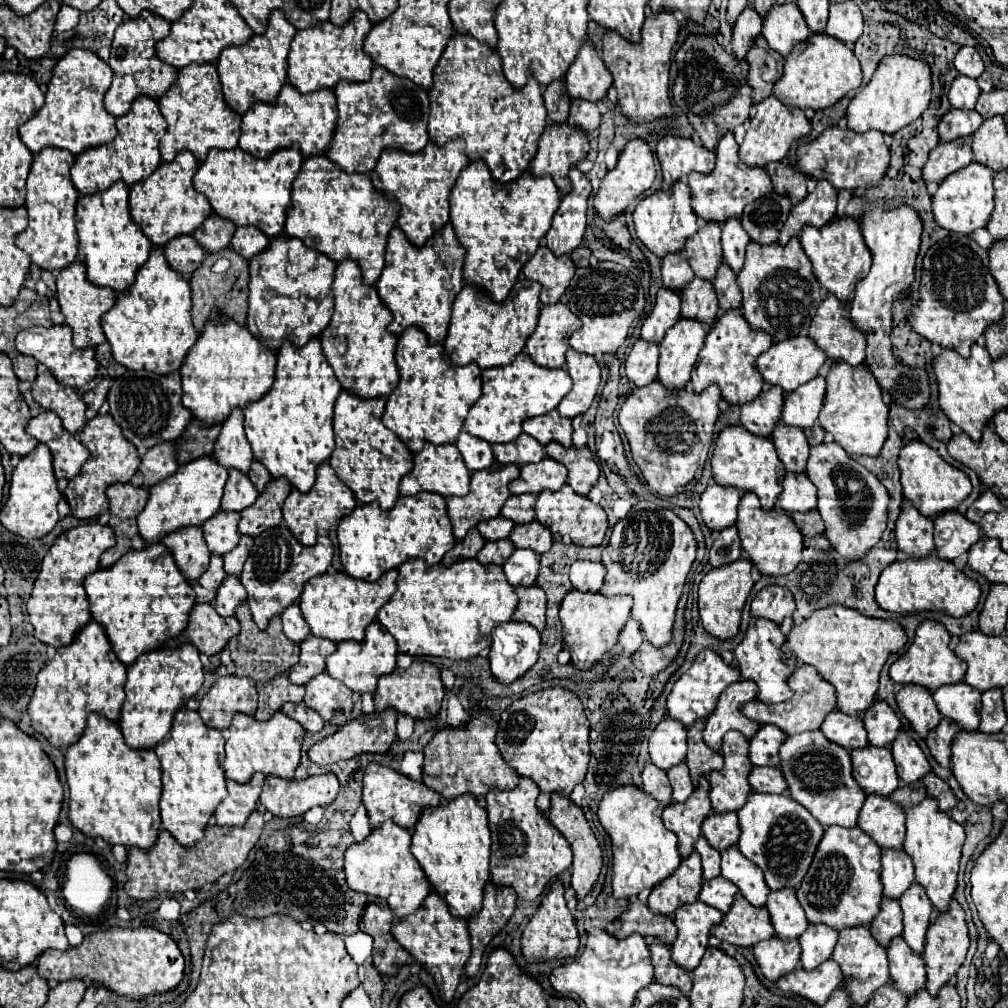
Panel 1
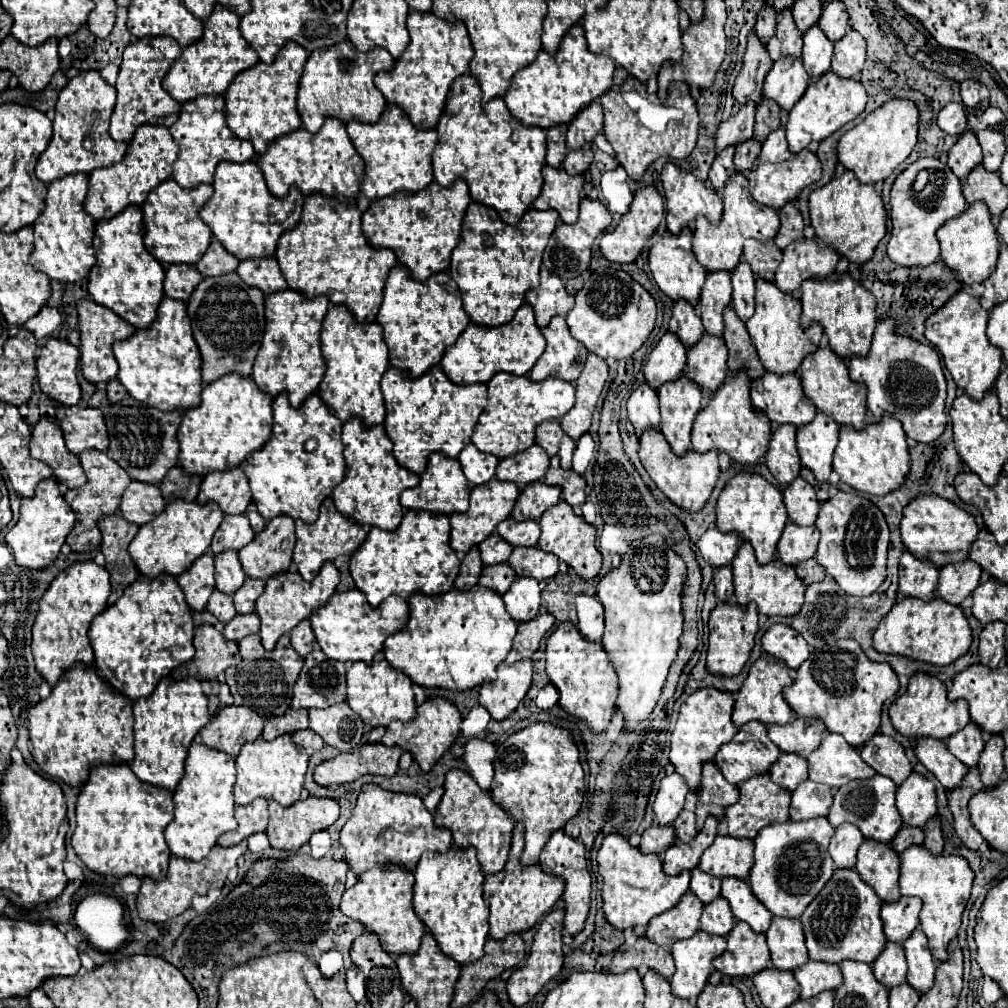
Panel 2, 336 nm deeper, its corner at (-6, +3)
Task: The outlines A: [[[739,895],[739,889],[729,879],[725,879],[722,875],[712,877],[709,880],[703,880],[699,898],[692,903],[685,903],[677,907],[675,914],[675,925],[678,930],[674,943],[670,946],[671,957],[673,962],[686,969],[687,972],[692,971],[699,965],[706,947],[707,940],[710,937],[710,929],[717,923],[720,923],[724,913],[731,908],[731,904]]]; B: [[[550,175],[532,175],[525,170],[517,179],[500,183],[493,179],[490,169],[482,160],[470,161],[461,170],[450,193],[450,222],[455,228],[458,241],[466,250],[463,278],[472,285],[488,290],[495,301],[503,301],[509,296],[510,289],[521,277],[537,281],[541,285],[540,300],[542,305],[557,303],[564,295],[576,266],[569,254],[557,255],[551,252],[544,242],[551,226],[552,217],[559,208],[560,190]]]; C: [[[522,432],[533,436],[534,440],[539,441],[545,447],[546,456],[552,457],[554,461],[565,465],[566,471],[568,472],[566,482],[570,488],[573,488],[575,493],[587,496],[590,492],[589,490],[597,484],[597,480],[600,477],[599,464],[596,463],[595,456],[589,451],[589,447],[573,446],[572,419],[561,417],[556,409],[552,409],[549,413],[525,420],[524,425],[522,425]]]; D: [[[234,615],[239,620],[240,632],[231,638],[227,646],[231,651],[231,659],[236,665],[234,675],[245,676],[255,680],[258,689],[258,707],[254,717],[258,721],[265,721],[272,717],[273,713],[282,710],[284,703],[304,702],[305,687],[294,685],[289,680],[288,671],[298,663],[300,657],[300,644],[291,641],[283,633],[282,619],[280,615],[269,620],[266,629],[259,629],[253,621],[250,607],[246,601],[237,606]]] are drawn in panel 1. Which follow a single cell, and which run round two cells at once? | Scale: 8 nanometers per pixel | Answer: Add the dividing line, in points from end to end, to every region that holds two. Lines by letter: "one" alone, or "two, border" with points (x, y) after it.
A: two, border (698, 898), (711, 905), (723, 913)
B: two, border (544, 242), (521, 267), (521, 276)
C: two, border (572, 446), (565, 447), (557, 440), (552, 440), (545, 447)
D: two, border (287, 674), (275, 674), (261, 686), (260, 690)

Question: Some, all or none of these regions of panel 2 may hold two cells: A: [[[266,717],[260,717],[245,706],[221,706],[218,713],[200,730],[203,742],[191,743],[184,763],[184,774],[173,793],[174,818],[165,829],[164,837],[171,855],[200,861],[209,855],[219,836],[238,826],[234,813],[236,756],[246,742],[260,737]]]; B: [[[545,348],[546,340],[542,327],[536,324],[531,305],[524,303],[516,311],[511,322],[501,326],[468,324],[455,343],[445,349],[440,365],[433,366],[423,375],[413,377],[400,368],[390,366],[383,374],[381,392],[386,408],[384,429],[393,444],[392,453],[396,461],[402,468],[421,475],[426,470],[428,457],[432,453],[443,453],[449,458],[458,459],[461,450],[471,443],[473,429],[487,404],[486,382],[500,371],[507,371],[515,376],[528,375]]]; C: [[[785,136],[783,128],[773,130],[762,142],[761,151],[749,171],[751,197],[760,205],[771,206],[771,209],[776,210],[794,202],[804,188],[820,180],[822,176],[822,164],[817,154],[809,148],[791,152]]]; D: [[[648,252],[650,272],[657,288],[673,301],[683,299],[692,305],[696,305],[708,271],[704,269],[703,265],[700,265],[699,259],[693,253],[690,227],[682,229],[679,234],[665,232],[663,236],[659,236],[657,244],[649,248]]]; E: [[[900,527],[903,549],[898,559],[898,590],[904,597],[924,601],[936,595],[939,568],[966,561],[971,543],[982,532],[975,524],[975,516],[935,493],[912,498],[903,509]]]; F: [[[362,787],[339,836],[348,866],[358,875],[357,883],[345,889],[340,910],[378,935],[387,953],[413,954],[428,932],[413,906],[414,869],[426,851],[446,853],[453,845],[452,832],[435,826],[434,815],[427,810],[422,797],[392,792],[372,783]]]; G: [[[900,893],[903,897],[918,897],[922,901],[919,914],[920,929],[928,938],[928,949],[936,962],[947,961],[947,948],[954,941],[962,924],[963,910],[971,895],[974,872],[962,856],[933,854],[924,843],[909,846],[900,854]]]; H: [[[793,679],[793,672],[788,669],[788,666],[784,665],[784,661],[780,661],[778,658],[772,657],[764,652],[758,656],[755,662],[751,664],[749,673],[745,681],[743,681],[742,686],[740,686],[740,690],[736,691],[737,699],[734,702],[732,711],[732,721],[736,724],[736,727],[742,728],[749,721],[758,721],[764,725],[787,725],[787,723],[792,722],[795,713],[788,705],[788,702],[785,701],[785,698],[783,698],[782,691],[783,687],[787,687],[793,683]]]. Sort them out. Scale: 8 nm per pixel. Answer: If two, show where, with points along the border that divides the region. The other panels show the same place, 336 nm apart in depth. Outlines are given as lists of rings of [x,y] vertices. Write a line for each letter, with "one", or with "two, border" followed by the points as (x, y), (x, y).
A: two, border (203, 743), (219, 750), (235, 757)
B: two, border (440, 365), (441, 369), (456, 383), (485, 383)
C: one
D: one
E: two, border (903, 548), (912, 552), (917, 557), (928, 560), (938, 568)
F: two, border (413, 871), (400, 864), (388, 863), (375, 864), (358, 875)
G: one
H: one

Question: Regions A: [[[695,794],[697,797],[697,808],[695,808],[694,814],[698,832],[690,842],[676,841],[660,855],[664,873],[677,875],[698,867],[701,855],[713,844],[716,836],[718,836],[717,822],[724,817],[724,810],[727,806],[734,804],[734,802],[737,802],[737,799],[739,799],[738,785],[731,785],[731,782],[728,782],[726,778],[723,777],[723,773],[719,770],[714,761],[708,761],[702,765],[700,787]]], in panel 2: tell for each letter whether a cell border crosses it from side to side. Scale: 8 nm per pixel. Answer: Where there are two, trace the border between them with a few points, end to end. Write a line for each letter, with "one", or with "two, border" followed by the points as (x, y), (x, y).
A: two, border (718, 819), (710, 814), (698, 830)

